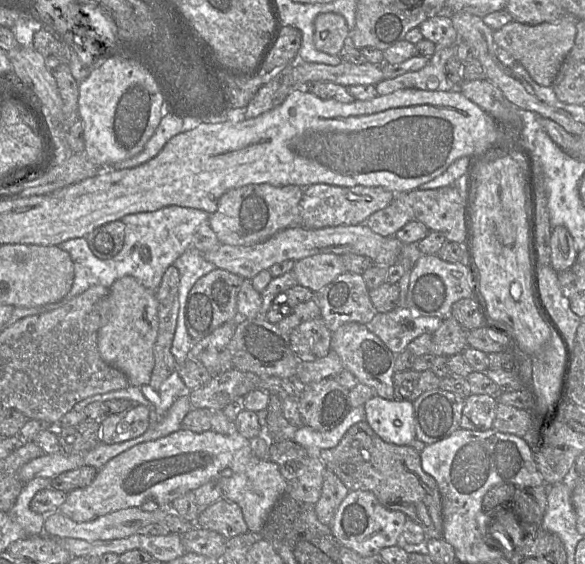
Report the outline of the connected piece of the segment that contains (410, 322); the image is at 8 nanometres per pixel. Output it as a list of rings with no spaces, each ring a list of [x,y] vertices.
[[[400,306],[387,313],[376,313],[366,326],[397,355],[422,334],[432,335],[442,321],[437,317],[415,316],[405,306]]]

